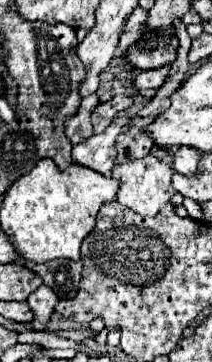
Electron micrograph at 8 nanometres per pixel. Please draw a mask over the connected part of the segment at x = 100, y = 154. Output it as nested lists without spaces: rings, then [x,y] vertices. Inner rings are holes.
[[[114,118],[114,122],[110,122],[110,126],[102,134],[94,134],[86,142],[76,144],[72,148],[72,162],[108,176],[116,158],[114,150],[116,136],[128,122],[130,122],[128,118]]]

